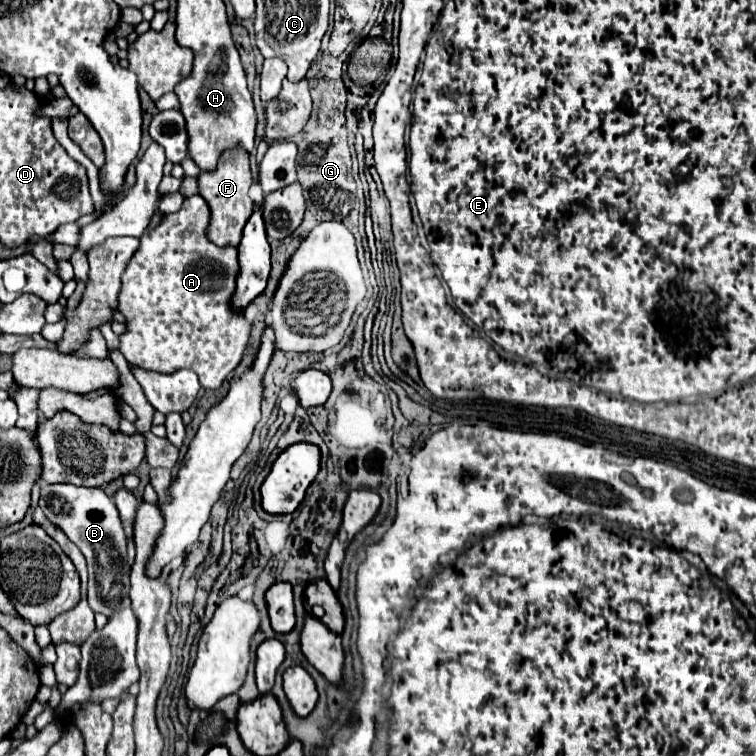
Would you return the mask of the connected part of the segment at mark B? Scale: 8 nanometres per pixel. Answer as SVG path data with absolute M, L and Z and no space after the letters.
M44 483L40 489L40 509L58 525L68 539L82 551L88 563L88 603L94 613L112 617L130 607L126 535L114 501L98 487L76 487L68 483Z

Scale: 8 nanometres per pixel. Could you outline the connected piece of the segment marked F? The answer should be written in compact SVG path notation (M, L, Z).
M240 145L226 149L222 153L222 159L218 159L218 165L214 171L204 171L198 177L200 195L208 201L212 219L210 219L210 239L216 245L238 245L242 239L242 229L246 221L250 219L250 213L254 211L254 201L248 197L248 189L252 185L252 173L250 173L250 157L248 151Z

